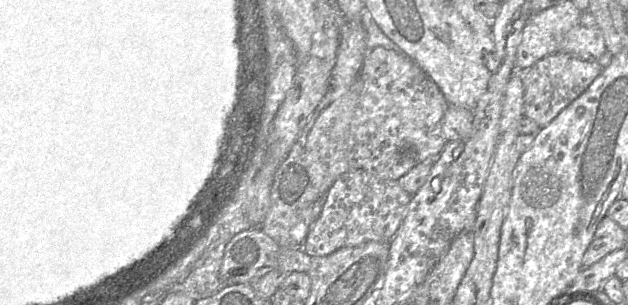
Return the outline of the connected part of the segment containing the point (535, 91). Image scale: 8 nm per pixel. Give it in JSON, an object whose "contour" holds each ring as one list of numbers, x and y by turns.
{"contour":[[554,53,532,66,520,69,524,86,524,116,535,121,540,128,547,126,565,107,578,98,601,74,602,67,595,62,580,59,568,53]]}

